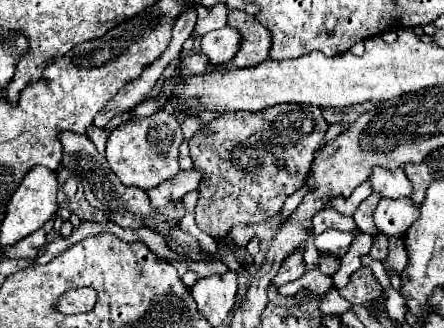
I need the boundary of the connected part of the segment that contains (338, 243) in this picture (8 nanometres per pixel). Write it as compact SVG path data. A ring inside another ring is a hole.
M329 229L321 235L317 235L315 239L315 247L323 253L331 253L335 257L343 257L349 249L353 241L353 233L345 233L345 231L337 231L337 229Z

